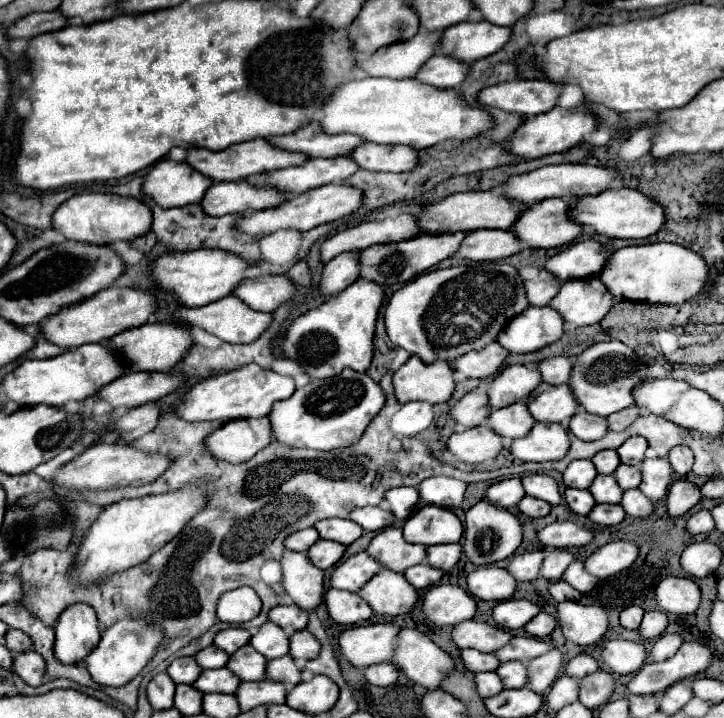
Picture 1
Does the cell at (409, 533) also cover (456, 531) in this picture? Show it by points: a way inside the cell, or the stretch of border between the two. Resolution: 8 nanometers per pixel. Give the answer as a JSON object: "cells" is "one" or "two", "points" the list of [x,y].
{"cells":"one","points":[[433,537]]}

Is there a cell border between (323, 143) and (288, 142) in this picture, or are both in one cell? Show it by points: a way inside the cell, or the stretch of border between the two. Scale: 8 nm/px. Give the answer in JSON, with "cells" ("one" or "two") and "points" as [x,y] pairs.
{"cells":"one","points":[[306,145]]}

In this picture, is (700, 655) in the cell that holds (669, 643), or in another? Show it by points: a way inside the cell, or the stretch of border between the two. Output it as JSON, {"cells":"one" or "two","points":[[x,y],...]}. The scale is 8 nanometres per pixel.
{"cells":"two","points":[[654,661],[663,662],[664,660],[668,660],[668,658],[671,658],[674,654],[676,654],[676,652],[678,652],[680,646],[685,641]]}

